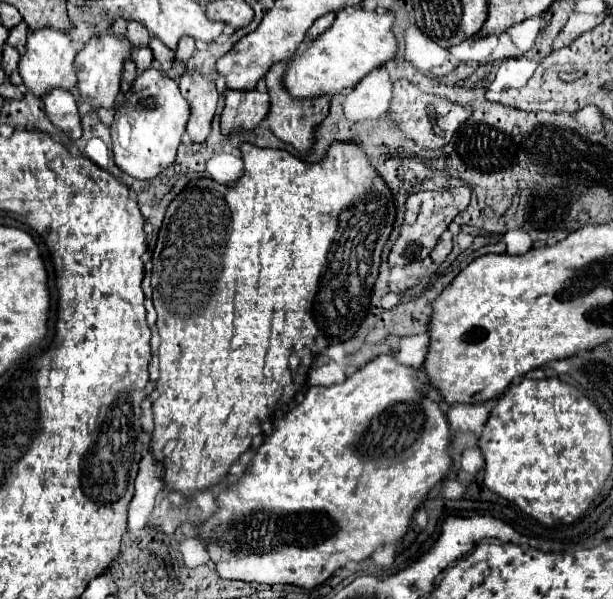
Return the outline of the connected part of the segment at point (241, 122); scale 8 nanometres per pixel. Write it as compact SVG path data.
M226 91L226 105L222 111L222 135L228 137L232 129L254 129L266 117L270 107L268 93Z

